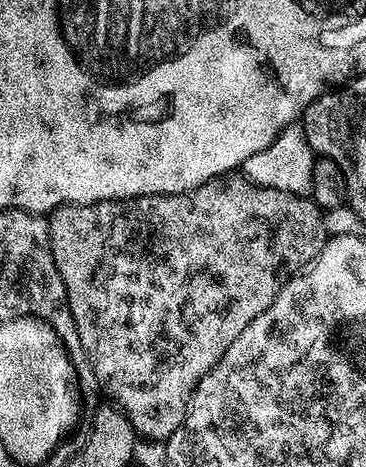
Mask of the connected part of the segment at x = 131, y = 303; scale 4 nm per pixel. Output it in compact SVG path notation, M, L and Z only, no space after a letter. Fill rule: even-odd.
M242 175L214 177L201 183L201 187L193 191L173 195L130 197L127 202L98 201L92 205L62 205L50 214L47 230L57 271L65 283L69 311L73 315L77 335L81 335L79 345L85 347L85 355L89 355L89 363L97 375L100 390L106 396L108 393L112 397L108 398L123 410L140 438L162 442L166 442L168 437L172 437L182 427L199 380L221 360L225 351L229 351L233 339L237 339L237 335L241 335L241 331L245 331L245 327L249 327L249 323L253 323L257 315L271 306L287 279L305 263L309 263L309 259L313 259L317 251L321 251L325 240L323 213L314 201L298 193L254 185Z

